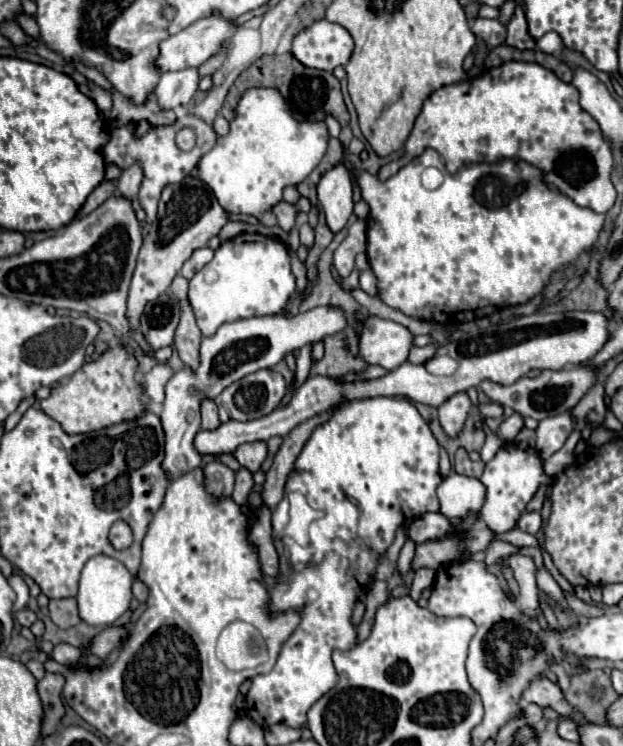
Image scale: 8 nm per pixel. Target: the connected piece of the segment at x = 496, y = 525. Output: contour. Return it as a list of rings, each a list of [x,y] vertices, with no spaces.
[[[505,444],[501,447],[494,458],[486,463],[480,480],[487,488],[487,502],[481,510],[481,518],[493,532],[507,532],[515,528],[517,518],[531,502],[537,488],[541,484],[553,484],[553,478],[547,476],[543,470],[543,460],[539,458],[539,454],[533,450],[521,450],[515,444]]]

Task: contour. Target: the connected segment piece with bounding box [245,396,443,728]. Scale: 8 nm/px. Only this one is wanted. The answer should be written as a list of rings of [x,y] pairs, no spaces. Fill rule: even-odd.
[[[377,396],[371,400],[351,400],[349,404],[335,408],[331,420],[313,430],[295,460],[285,492],[305,492],[309,506],[325,512],[325,534],[321,540],[317,534],[315,542],[309,546],[297,546],[295,542],[283,542],[287,518],[275,520],[275,548],[281,560],[281,574],[279,584],[269,590],[271,610],[279,612],[295,608],[301,612],[301,624],[283,644],[273,670],[255,676],[245,696],[245,712],[259,726],[283,722],[289,728],[301,728],[307,722],[307,710],[337,684],[331,652],[335,648],[351,650],[355,646],[355,626],[351,624],[353,606],[361,596],[361,590],[367,590],[373,580],[377,562],[393,542],[395,530],[425,512],[439,512],[435,494],[443,480],[439,474],[439,444],[417,408],[407,402],[409,400],[403,398]]]

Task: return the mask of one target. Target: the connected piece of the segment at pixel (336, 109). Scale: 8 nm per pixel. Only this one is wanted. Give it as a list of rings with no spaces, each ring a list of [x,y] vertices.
[[[287,52],[283,56],[263,56],[263,58],[259,58],[255,64],[251,64],[233,82],[233,86],[231,86],[231,90],[225,98],[223,110],[221,110],[221,114],[229,122],[235,118],[235,108],[239,104],[239,98],[243,96],[243,92],[247,88],[275,88],[275,90],[279,90],[285,100],[291,100],[291,110],[293,110],[293,116],[297,120],[325,122],[327,116],[333,116],[341,126],[349,124],[349,112],[347,112],[347,106],[343,102],[339,80],[331,72],[307,68],[307,66],[299,64],[299,60],[295,60],[295,56],[291,56],[291,52]]]

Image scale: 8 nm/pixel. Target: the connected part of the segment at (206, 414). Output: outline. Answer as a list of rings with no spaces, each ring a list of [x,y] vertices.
[[[203,400],[201,418],[203,418],[203,430],[215,430],[221,424],[219,414],[217,414],[217,406],[213,400]]]

